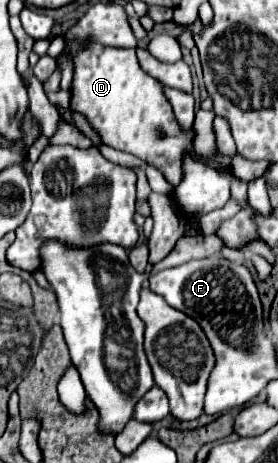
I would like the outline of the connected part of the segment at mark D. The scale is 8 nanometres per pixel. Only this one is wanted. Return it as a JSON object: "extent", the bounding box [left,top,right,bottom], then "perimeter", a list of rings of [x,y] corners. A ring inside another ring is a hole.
{"extent":[72,44,192,186],"perimeter":[[[90,44],[74,56],[74,64],[72,108],[86,114],[104,144],[146,160],[176,186],[182,180],[182,152],[192,146],[192,134],[180,130],[164,86],[140,68],[136,50]]]}

